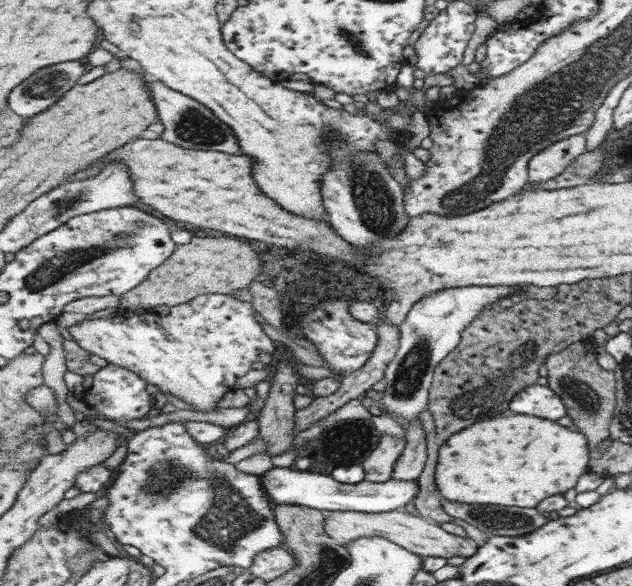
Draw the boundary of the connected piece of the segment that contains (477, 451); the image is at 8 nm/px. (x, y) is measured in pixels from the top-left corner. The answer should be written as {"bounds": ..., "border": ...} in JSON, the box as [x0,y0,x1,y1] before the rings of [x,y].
{"bounds":[435,411,591,507],"border":[[[505,411],[493,417],[493,421],[481,421],[465,429],[463,433],[452,435],[440,446],[435,474],[436,485],[442,499],[459,503],[537,507],[543,499],[573,489],[577,481],[589,471],[591,453],[589,438],[581,431],[573,431],[541,417],[525,417],[513,411]]]}

